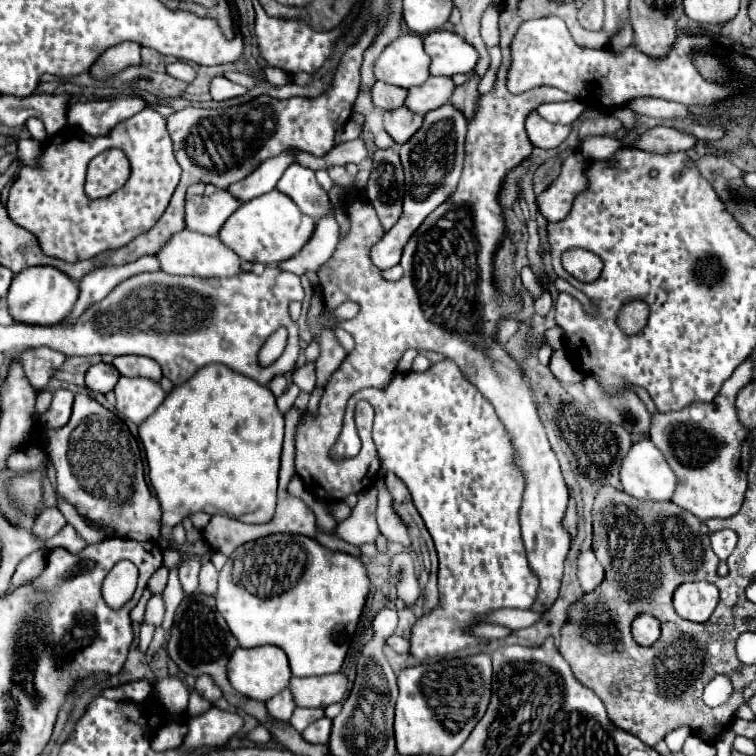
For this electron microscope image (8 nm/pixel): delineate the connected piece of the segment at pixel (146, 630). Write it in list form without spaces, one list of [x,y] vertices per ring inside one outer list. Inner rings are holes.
[[[147,624],[141,626],[141,634],[139,634],[139,638],[137,638],[137,648],[139,648],[141,652],[147,650],[149,642],[151,642],[151,638],[153,638],[153,632],[155,632],[153,626],[147,626]]]

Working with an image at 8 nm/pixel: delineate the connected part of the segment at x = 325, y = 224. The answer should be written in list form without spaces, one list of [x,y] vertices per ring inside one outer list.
[[[331,206],[331,214],[316,222],[314,232],[309,242],[301,250],[298,258],[292,257],[279,264],[281,270],[289,270],[301,276],[307,270],[317,272],[317,266],[325,264],[333,255],[339,242],[339,225],[334,217],[335,206]]]

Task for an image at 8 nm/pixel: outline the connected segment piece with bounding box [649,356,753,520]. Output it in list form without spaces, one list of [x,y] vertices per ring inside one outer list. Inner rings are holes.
[[[753,356],[739,364],[729,380],[725,380],[721,392],[713,402],[701,404],[705,410],[703,422],[693,422],[687,408],[677,412],[657,412],[651,424],[651,440],[665,454],[669,466],[677,476],[675,504],[699,516],[707,518],[729,518],[739,512],[743,496],[747,492],[747,472],[753,460],[753,430],[745,428],[735,412],[735,398],[741,388],[753,382]]]

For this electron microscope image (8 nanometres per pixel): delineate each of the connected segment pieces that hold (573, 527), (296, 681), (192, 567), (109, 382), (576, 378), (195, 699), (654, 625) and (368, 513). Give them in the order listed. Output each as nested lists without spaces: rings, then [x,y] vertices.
[[[569,496],[567,514],[563,516],[563,528],[567,528],[571,540],[575,540],[575,536],[577,536],[577,504],[575,504],[573,496]]]
[[[337,672],[329,676],[311,676],[311,678],[291,678],[289,690],[297,706],[307,708],[325,708],[333,702],[341,702],[347,690],[347,676]]]
[[[191,558],[189,562],[185,562],[181,568],[179,568],[179,582],[181,582],[181,588],[185,592],[185,596],[191,596],[195,590],[197,590],[197,576],[199,576],[199,560],[197,558]]]
[[[95,364],[87,370],[85,374],[85,386],[93,392],[99,392],[99,394],[107,394],[115,388],[119,380],[119,372],[113,364]]]
[[[555,350],[551,356],[551,364],[549,364],[553,376],[565,384],[581,384],[583,382],[583,374],[571,364],[571,360],[567,358],[565,350]]]
[[[195,690],[191,692],[191,698],[189,698],[189,708],[187,708],[187,714],[189,716],[201,716],[203,712],[207,712],[211,708],[209,702],[205,702]]]
[[[639,614],[633,624],[631,624],[631,630],[633,630],[633,638],[637,644],[641,646],[651,646],[659,634],[661,634],[661,628],[659,628],[659,620],[649,616],[649,614]]]
[[[371,486],[365,492],[359,492],[359,502],[351,510],[351,516],[339,522],[333,534],[353,546],[375,544],[379,536],[375,512],[377,512],[377,486]]]

